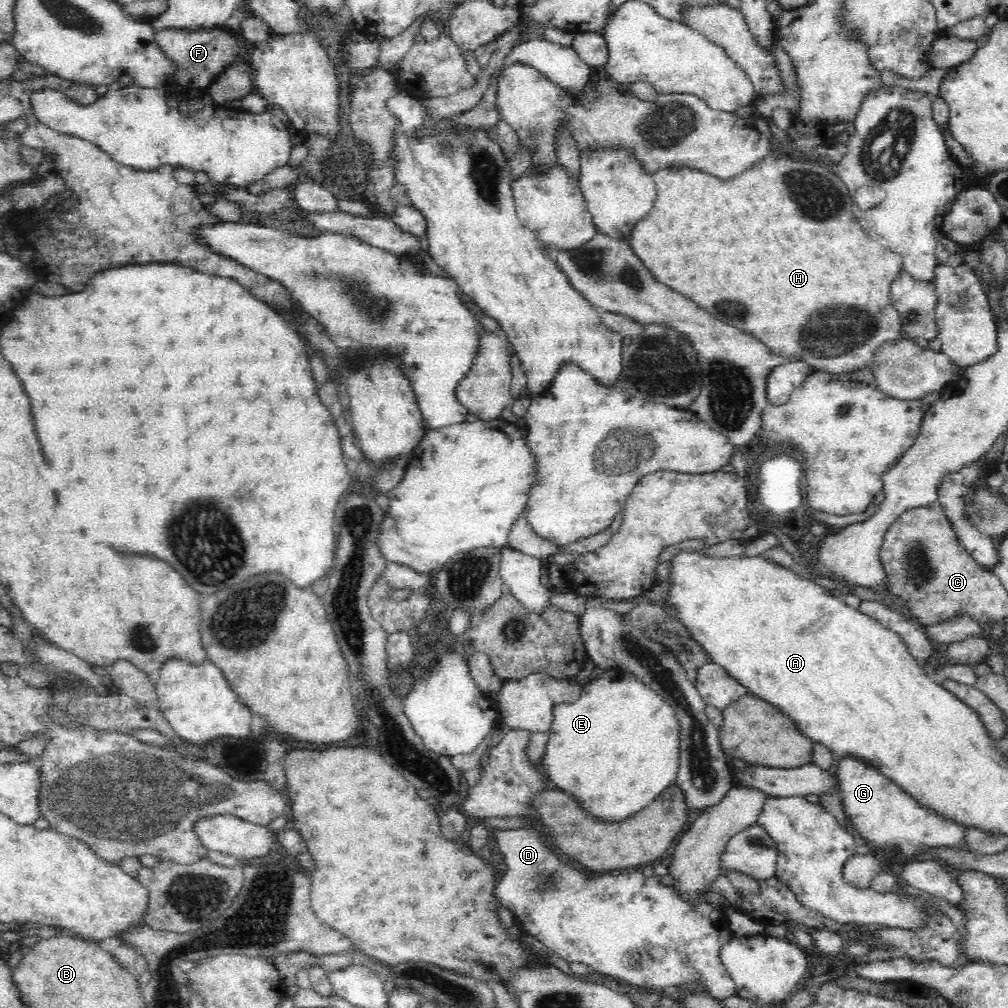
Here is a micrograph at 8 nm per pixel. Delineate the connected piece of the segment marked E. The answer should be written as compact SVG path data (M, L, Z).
M615 669L612 673L605 672L584 685L581 696L575 702L554 706L554 722L552 722L552 728L550 728L549 732L546 752L544 752L544 760L542 760L542 764L539 764L541 768L540 771L545 773L547 780L550 780L558 790L562 790L562 792L566 792L566 794L572 794L572 796L580 802L580 806L582 806L592 818L596 818L598 821L606 823L623 822L627 820L628 816L632 816L636 814L636 812L640 812L642 808L646 808L646 804L654 802L656 796L660 796L666 788L676 782L681 764L681 725L679 724L679 719L676 717L674 708L672 708L660 694L656 694L654 689L644 684L641 680L638 680L630 671Z

